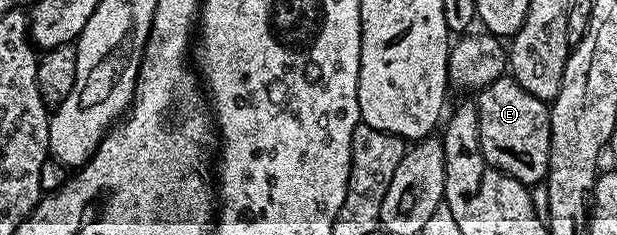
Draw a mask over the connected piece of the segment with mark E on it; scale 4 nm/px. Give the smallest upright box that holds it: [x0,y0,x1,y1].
[477,74,550,185]

